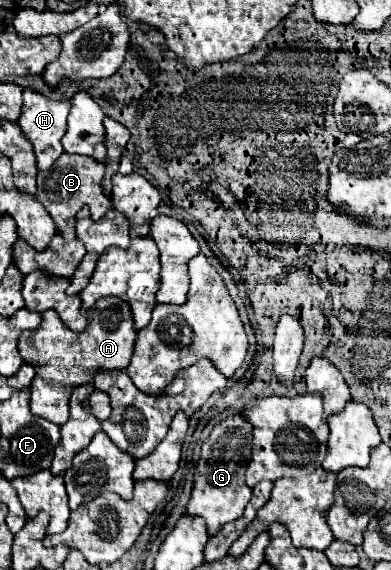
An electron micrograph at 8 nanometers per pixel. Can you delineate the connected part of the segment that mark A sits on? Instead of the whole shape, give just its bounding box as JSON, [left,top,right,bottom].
[19,297,135,425]

